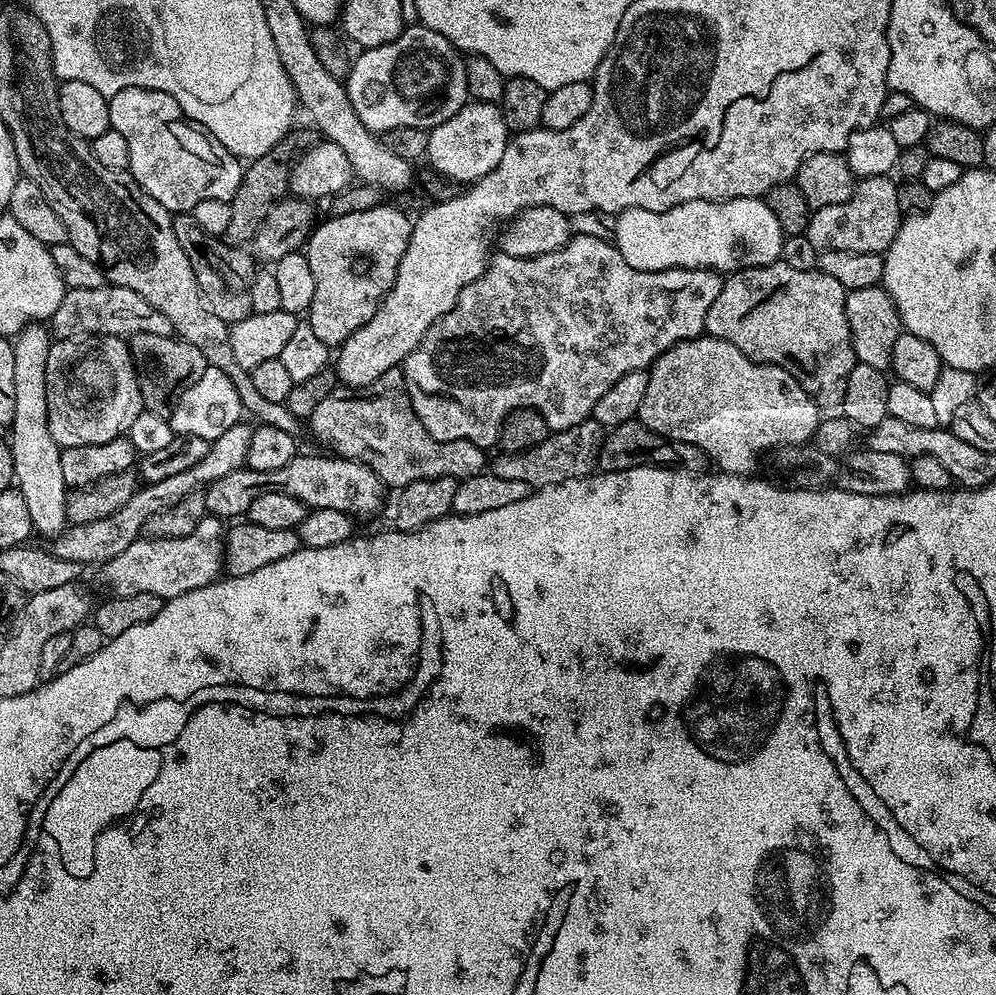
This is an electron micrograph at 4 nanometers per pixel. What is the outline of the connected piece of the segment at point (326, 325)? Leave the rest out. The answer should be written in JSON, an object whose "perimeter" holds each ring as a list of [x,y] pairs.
{"perimeter":[[[364,208],[361,212],[344,212],[341,216],[336,216],[333,220],[326,221],[321,228],[319,225],[319,227],[313,231],[312,235],[308,237],[306,241],[306,249],[308,248],[308,250],[306,250],[306,257],[308,260],[310,273],[313,275],[313,280],[316,285],[314,286],[312,304],[309,305],[306,311],[306,321],[310,327],[313,328],[314,334],[316,334],[324,344],[329,346],[339,346],[343,344],[346,338],[353,336],[363,324],[370,322],[370,318],[374,318],[376,307],[382,303],[384,297],[387,296],[388,292],[394,286],[396,275],[400,269],[400,263],[402,262],[402,258],[408,249],[410,234],[412,233],[412,225],[413,221],[410,219],[410,216],[408,220],[407,214],[404,212],[399,212],[396,208]]]}

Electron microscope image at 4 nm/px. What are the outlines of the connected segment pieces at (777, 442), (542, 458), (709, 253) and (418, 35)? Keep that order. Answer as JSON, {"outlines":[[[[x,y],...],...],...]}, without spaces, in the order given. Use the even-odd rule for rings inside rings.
{"outlines":[[[[701,334],[668,348],[650,366],[646,394],[642,394],[642,406],[638,406],[636,416],[640,427],[647,428],[658,438],[698,446],[719,471],[751,477],[763,452],[771,448],[779,450],[785,446],[807,445],[815,437],[816,427],[822,419],[819,410],[817,401],[785,368],[779,368],[777,364],[758,364],[738,350],[738,346],[719,340],[717,336]]],[[[586,419],[581,424],[570,426],[561,432],[552,432],[538,448],[527,454],[516,454],[504,458],[499,471],[511,474],[517,480],[523,480],[533,489],[539,490],[551,484],[561,484],[579,476],[591,476],[597,471],[600,449],[604,446],[606,429],[594,419]]],[[[743,196],[723,201],[692,199],[668,209],[667,212],[619,212],[613,225],[613,243],[622,258],[639,272],[678,268],[694,270],[702,260],[712,260],[713,266],[725,272],[739,271],[741,268],[754,268],[758,265],[777,263],[781,259],[781,248],[785,234],[778,224],[778,218],[770,210],[765,199]]],[[[423,26],[405,27],[399,38],[377,48],[366,48],[360,57],[351,61],[346,73],[348,97],[356,111],[356,117],[372,132],[395,133],[401,128],[431,130],[458,114],[470,100],[466,78],[465,57],[442,34]]]]}

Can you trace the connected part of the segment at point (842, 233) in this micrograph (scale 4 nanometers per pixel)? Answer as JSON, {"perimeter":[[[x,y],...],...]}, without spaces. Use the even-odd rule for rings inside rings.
{"perimeter":[[[865,176],[841,204],[816,208],[809,215],[807,235],[817,250],[846,250],[858,254],[883,254],[894,242],[902,223],[898,184],[890,176]]]}

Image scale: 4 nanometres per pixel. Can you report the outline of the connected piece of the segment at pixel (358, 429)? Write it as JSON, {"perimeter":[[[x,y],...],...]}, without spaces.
{"perimeter":[[[383,380],[365,388],[336,388],[313,406],[310,430],[316,439],[338,446],[337,455],[361,461],[374,470],[385,487],[401,490],[423,478],[451,476],[461,480],[485,471],[487,451],[468,439],[446,443],[435,439],[423,426],[401,385]]]}

